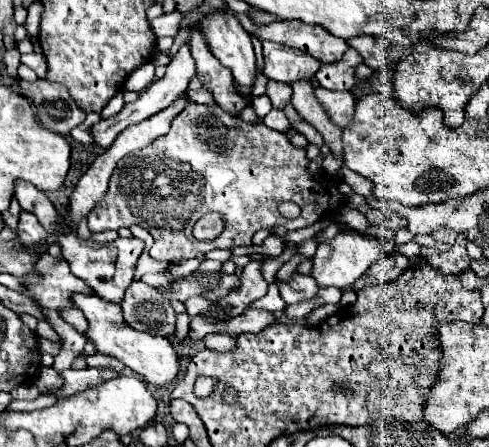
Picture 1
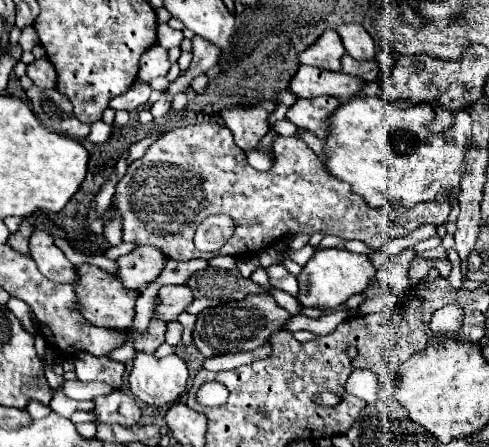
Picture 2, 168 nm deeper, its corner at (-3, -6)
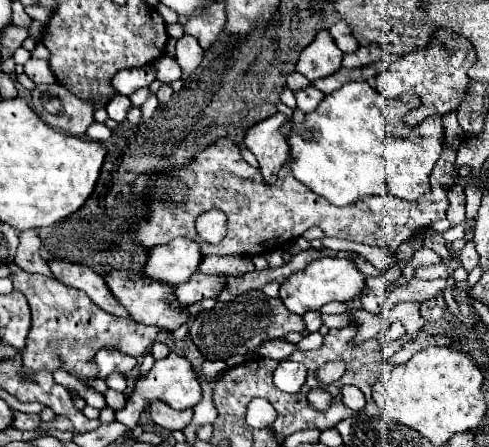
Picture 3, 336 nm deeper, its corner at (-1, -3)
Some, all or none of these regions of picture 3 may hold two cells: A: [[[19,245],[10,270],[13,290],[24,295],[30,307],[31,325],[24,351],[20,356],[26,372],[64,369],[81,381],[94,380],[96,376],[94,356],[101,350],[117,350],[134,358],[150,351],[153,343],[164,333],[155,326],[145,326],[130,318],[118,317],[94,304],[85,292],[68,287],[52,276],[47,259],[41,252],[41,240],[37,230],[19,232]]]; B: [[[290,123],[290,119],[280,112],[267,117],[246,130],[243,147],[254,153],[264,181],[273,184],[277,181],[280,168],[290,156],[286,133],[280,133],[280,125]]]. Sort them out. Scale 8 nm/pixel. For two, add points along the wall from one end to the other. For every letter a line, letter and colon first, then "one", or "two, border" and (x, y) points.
A: two, border (14, 262), (30, 272), (51, 276)
B: one

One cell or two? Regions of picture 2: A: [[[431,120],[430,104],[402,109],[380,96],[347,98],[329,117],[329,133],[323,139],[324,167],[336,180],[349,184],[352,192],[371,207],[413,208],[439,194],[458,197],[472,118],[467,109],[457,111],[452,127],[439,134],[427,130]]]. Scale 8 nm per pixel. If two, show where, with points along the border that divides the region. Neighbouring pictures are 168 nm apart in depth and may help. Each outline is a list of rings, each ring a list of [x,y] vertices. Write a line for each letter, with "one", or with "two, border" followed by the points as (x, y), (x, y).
A: one

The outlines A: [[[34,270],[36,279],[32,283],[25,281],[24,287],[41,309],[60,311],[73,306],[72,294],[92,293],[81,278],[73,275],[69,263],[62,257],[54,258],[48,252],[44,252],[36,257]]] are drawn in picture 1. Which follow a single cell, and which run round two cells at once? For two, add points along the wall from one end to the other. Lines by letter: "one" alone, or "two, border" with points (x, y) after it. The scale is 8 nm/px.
A: one

